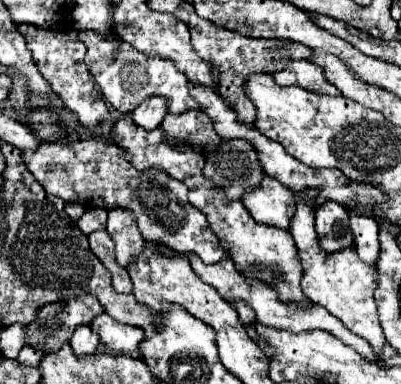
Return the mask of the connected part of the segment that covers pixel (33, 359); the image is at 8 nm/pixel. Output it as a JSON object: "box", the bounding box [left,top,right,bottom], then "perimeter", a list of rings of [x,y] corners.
{"box":[17,345,43,367],"perimeter":[[[27,345],[21,349],[19,357],[17,357],[17,363],[23,365],[23,367],[39,367],[39,361],[41,361],[43,353],[37,353],[35,349],[29,349]]]}

